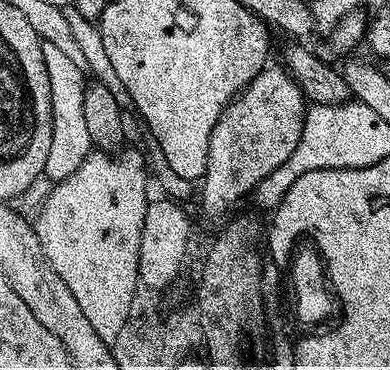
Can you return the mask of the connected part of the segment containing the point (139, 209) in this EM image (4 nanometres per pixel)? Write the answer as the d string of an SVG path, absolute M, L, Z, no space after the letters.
M121 149L119 152L90 152L82 160L82 164L78 164L78 168L70 176L66 176L61 182L55 183L48 194L48 199L44 202L44 207L40 210L40 215L34 218L36 227L36 235L42 244L42 252L46 256L46 260L54 268L54 272L58 272L58 276L62 276L62 280L66 280L66 288L70 288L70 292L74 292L74 300L78 300L78 304L82 308L82 312L86 312L86 320L90 320L91 327L94 332L104 342L111 344L118 336L118 332L128 320L131 301L134 300L135 290L141 281L138 272L138 252L140 251L140 241L142 240L142 224L146 220L146 208L150 201L148 195L148 178L144 175L144 158L136 150Z

